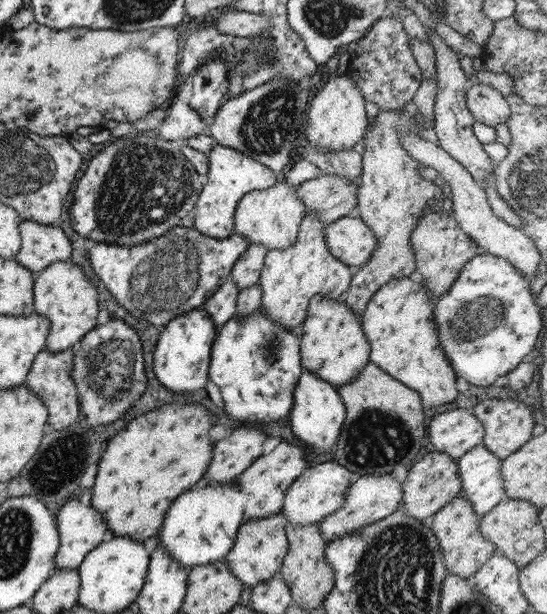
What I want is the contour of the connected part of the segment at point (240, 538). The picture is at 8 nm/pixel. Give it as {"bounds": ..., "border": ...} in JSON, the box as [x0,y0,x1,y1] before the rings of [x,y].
{"bounds":[222,511,287,587],"border":[[[279,511],[265,519],[243,522],[237,529],[235,542],[233,542],[231,550],[223,557],[222,562],[241,585],[253,587],[279,573],[282,560],[287,552],[287,539],[284,533],[287,528],[286,524],[285,515]]]}

